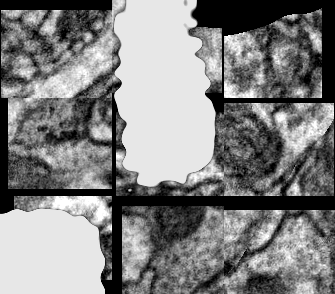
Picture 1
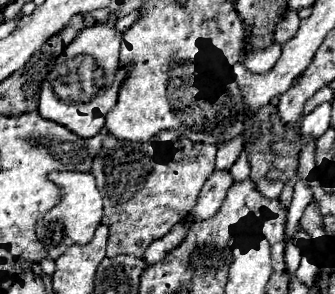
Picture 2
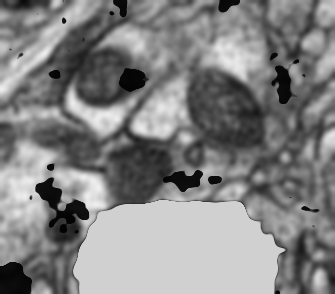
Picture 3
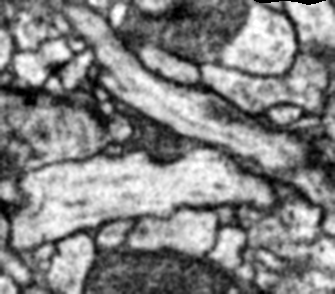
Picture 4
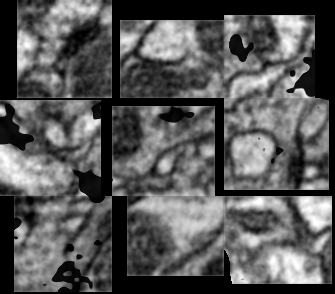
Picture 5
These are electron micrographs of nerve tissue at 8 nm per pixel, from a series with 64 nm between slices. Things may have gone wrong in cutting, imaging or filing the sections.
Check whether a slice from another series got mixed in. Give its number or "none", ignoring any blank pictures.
4

